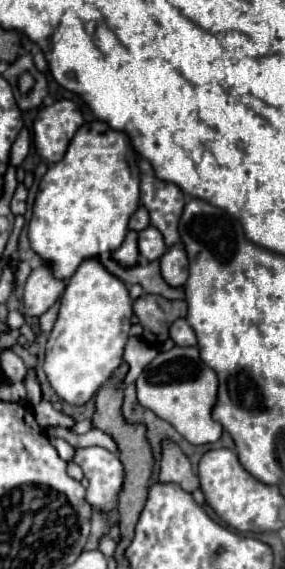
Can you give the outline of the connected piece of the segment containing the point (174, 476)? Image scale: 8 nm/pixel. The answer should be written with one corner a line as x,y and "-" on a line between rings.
170,441
164,443
160,481
162,483
176,483
188,493
198,489
198,477
192,473
192,465
190,465
188,457
180,451
178,445
174,445

